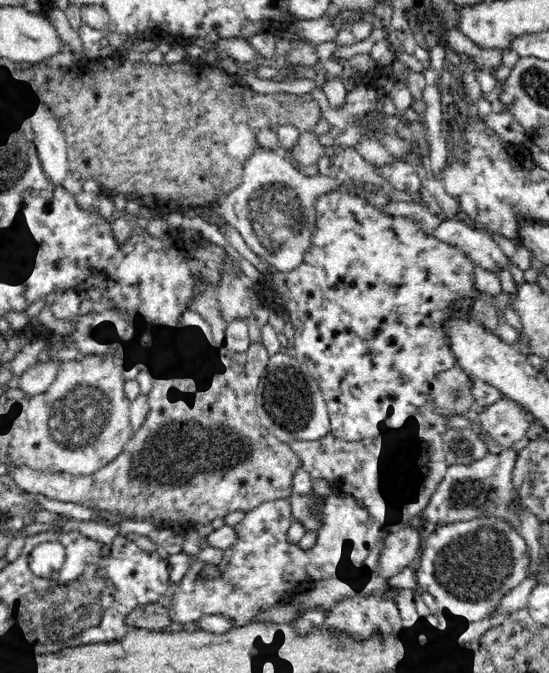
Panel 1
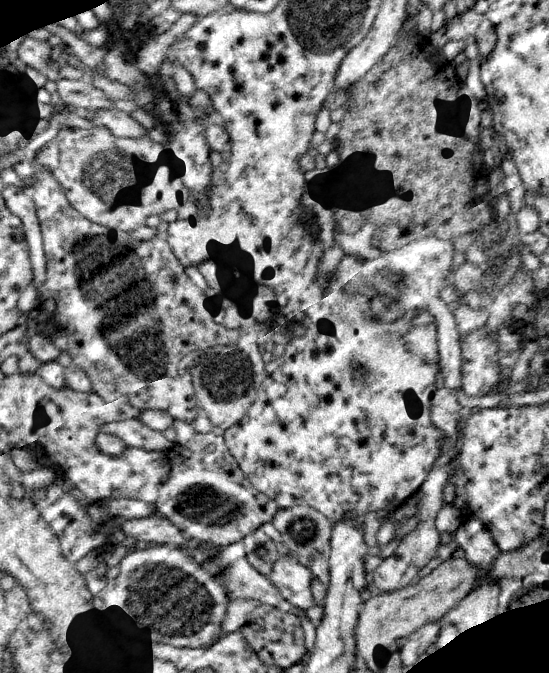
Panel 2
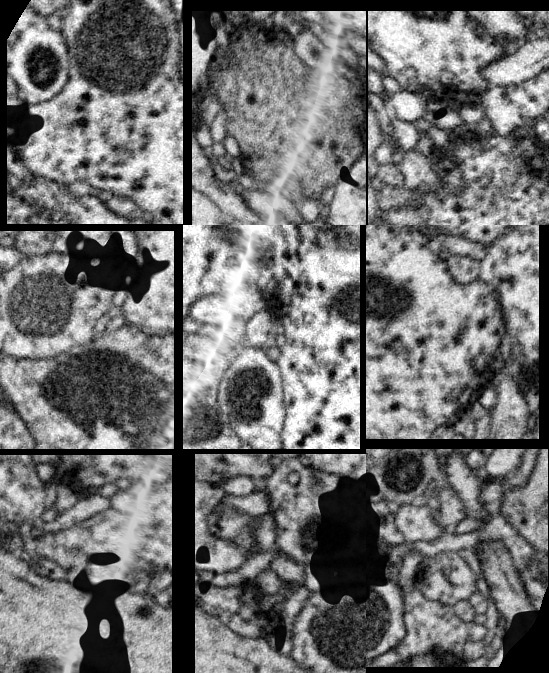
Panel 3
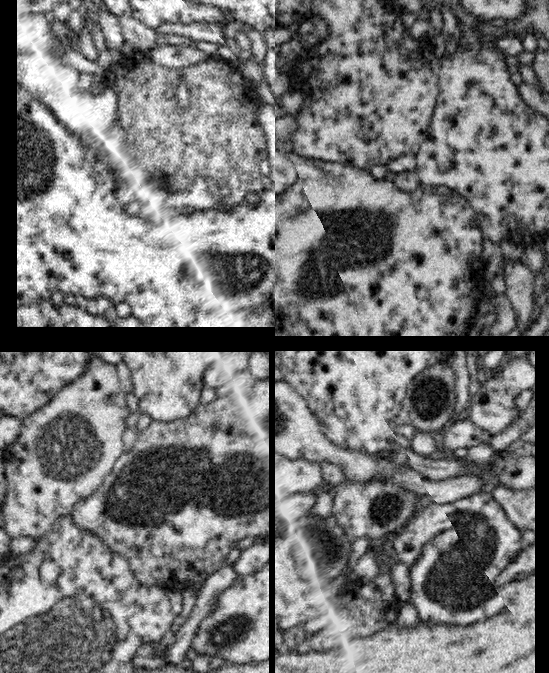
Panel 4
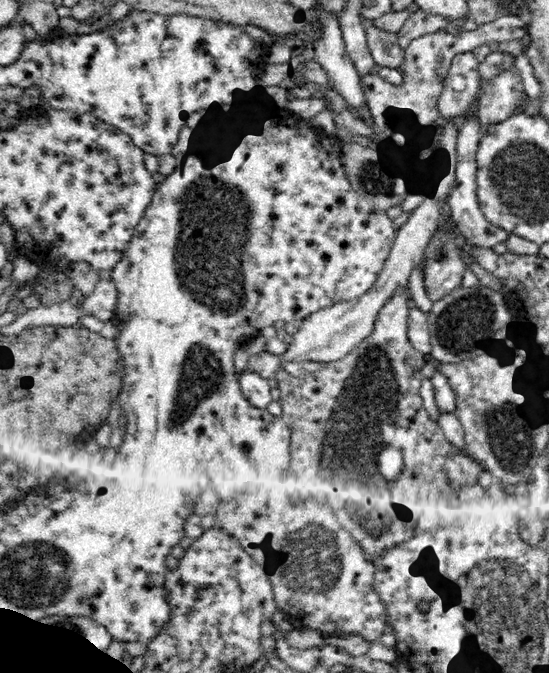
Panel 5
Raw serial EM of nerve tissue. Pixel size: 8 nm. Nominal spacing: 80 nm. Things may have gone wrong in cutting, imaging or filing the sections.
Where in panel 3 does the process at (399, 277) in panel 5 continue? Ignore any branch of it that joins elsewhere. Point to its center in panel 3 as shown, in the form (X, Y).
(252, 394)

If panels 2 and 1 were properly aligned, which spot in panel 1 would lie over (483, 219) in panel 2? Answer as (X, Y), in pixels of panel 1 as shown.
(250, 105)

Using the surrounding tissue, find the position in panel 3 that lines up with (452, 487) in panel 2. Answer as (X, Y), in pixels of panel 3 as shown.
(515, 340)

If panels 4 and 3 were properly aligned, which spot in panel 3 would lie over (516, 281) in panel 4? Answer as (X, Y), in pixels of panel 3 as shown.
(506, 421)

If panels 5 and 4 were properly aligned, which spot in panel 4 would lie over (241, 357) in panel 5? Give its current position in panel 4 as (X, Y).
(267, 308)

